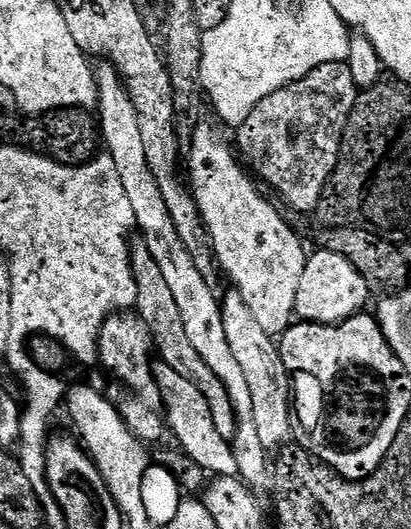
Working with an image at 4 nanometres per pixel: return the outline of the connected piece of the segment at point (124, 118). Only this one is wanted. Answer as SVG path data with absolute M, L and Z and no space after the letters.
M101 62L92 69L91 80L95 85L95 104L97 100L97 116L99 121L99 136L105 139L105 144L109 147L107 152L108 159L113 161L115 170L119 174L119 182L123 184L123 194L127 202L131 202L133 219L136 227L139 229L140 239L144 240L147 250L151 252L151 258L159 266L159 271L163 274L164 281L167 282L168 289L171 290L172 297L175 298L175 306L179 306L179 315L183 318L183 327L187 330L187 338L191 341L191 347L199 354L199 358L207 364L213 371L217 379L221 381L222 387L230 397L244 397L247 393L247 382L243 378L243 372L239 370L239 364L235 356L231 354L231 346L227 343L227 334L223 331L223 320L221 318L221 306L218 297L213 297L214 289L209 285L183 246L179 234L175 230L175 224L171 222L171 214L167 214L167 206L163 206L163 198L159 194L159 185L155 183L154 176L151 175L151 169L147 166L147 154L143 150L143 136L139 134L139 122L135 110L129 101L121 75L115 70L115 66L108 62Z

